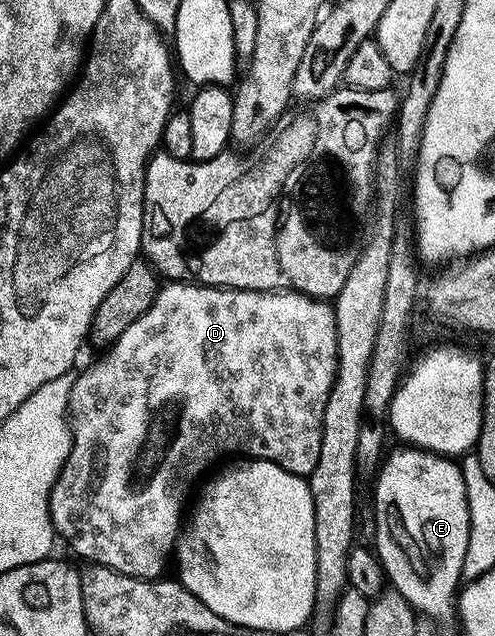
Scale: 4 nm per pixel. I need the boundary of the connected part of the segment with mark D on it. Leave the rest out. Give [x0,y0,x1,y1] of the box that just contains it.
[51,280,338,580]

